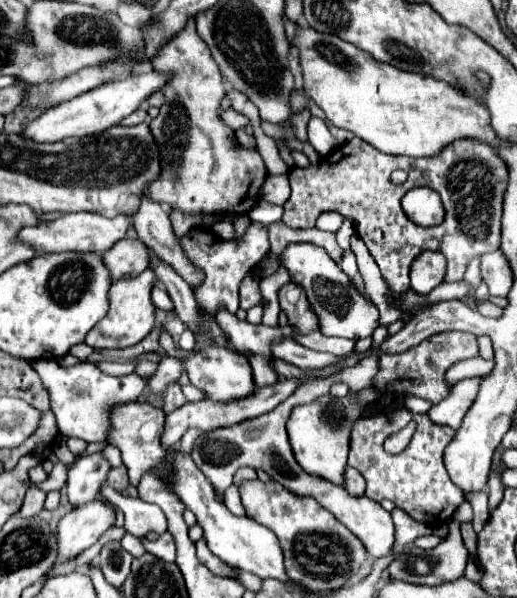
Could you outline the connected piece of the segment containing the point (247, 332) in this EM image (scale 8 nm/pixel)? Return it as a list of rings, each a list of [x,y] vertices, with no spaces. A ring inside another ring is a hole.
[[[224,306],[216,310],[216,320],[220,328],[228,334],[230,342],[250,354],[250,366],[254,370],[256,386],[268,386],[278,380],[278,374],[270,366],[270,344],[282,340],[280,328],[268,328],[264,324],[250,324],[246,320],[238,320],[236,314],[230,314]]]

